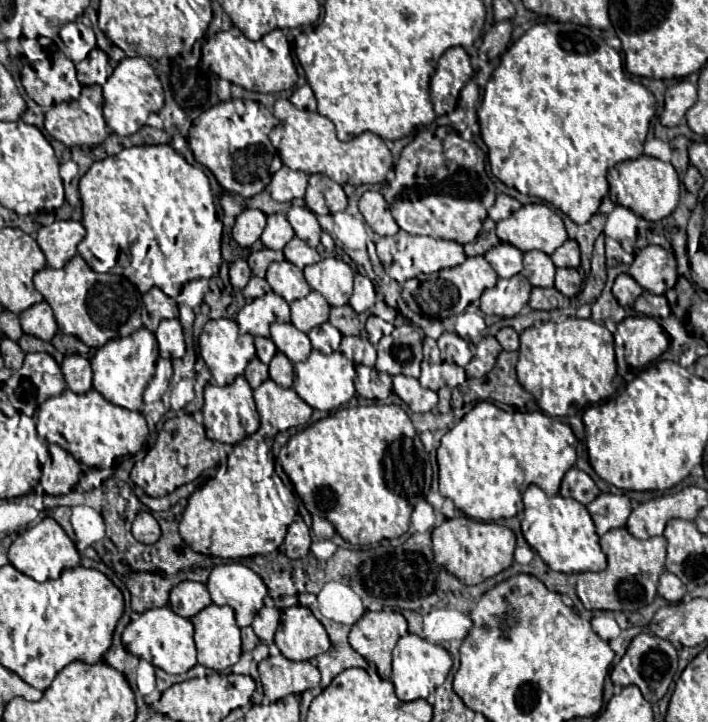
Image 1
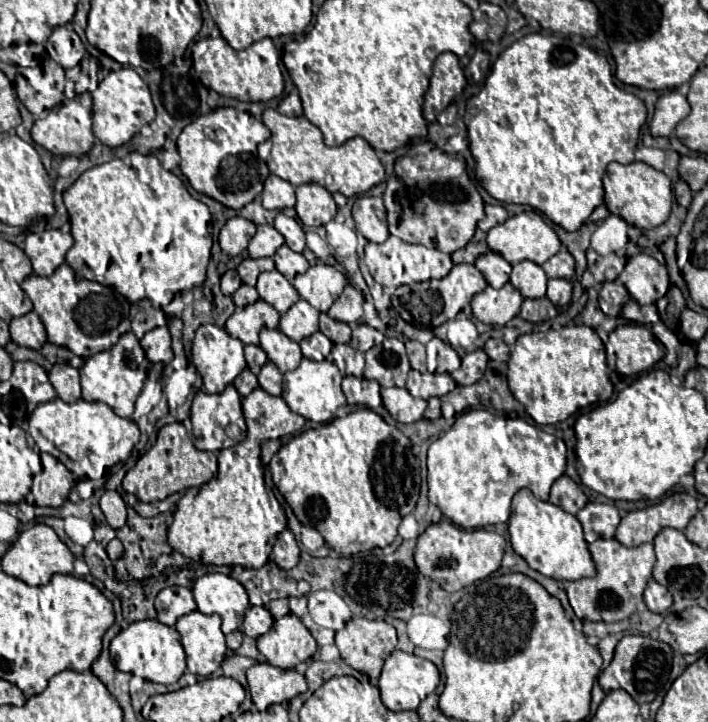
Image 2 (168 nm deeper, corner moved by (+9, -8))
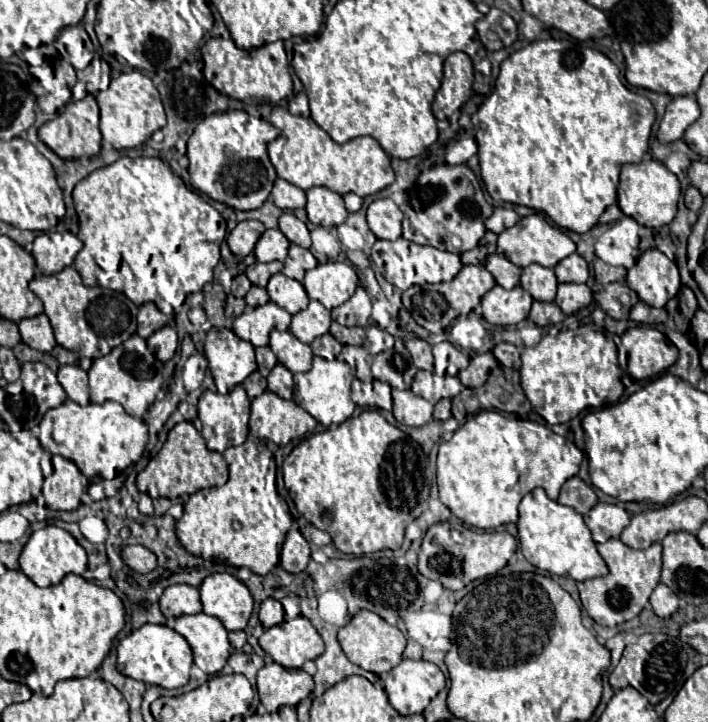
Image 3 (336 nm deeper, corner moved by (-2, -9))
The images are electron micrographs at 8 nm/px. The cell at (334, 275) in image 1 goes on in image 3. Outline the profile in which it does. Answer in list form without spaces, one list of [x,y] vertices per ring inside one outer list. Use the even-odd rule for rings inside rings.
[[[324,263],[310,269],[302,281],[310,299],[334,309],[348,301],[358,287],[356,271],[346,263]]]

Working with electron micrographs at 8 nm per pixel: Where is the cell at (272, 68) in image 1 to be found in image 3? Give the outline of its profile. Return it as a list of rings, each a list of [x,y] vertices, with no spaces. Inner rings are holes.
[[[212,37],[202,47],[202,59],[204,59],[206,81],[212,83],[222,95],[228,95],[238,101],[252,101],[252,103],[278,103],[280,99],[292,97],[290,63],[282,40],[266,43],[258,49],[244,51],[238,49],[232,39]]]

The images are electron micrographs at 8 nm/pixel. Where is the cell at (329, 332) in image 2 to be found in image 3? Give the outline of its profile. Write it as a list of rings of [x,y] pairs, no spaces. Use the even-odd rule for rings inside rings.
[[[332,321],[329,333],[342,345],[362,345],[366,339],[366,331],[362,327],[338,325],[336,321]]]

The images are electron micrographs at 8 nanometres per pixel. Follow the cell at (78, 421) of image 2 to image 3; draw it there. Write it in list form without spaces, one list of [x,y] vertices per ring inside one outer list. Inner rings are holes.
[[[64,401],[60,407],[50,409],[39,424],[38,439],[44,449],[51,454],[68,457],[78,465],[78,469],[90,479],[114,479],[128,465],[136,463],[148,443],[148,427],[142,419],[136,419],[124,411],[116,401],[88,403],[80,407],[74,401]]]

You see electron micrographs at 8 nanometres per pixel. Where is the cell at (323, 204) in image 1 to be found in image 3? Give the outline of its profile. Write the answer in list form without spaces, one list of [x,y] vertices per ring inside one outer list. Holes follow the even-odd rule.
[[[312,187],[306,191],[306,198],[306,212],[310,223],[328,229],[346,221],[348,211],[344,207],[342,195],[330,191],[328,187]]]

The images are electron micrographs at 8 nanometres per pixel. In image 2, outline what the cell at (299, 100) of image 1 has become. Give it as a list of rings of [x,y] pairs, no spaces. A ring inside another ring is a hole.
[[[297,92],[287,94],[287,96],[281,100],[281,104],[279,104],[277,110],[279,110],[281,114],[285,114],[285,116],[301,116],[301,114],[303,114],[303,108],[301,108],[299,94],[297,94]]]

